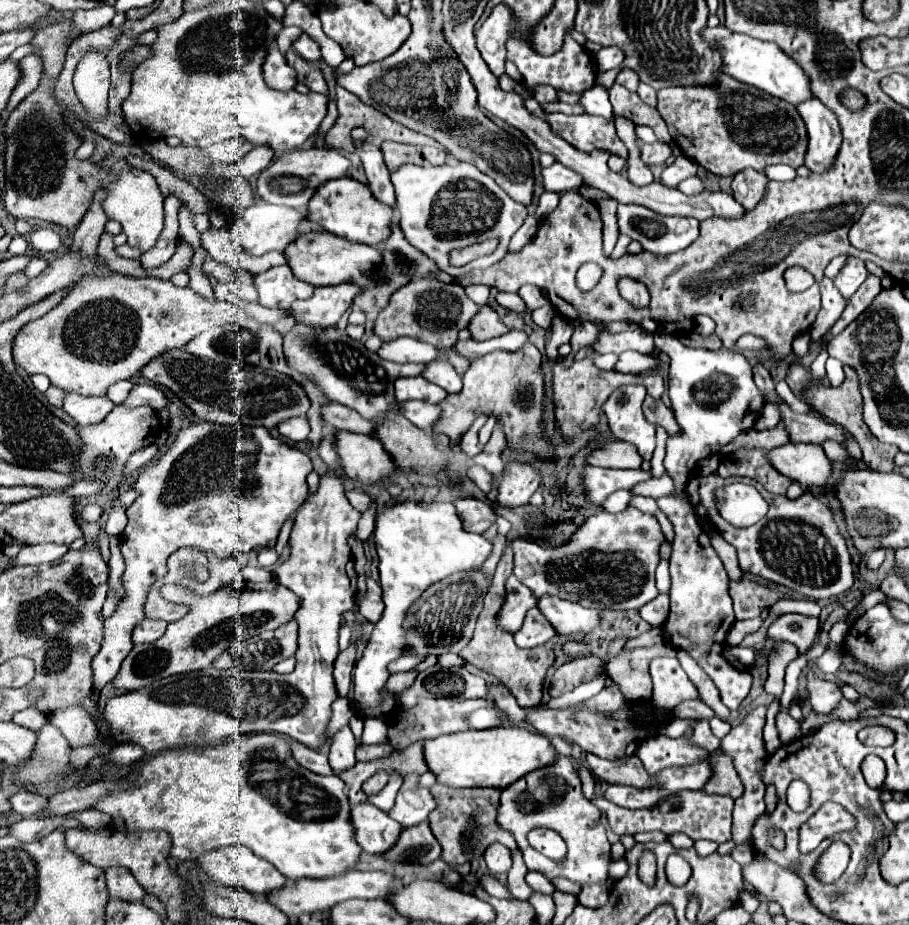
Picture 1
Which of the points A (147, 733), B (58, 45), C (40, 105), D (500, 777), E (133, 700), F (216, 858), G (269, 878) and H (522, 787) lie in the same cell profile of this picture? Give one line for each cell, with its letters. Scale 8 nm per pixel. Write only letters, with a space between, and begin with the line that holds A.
A E
B C
D
F G
H

